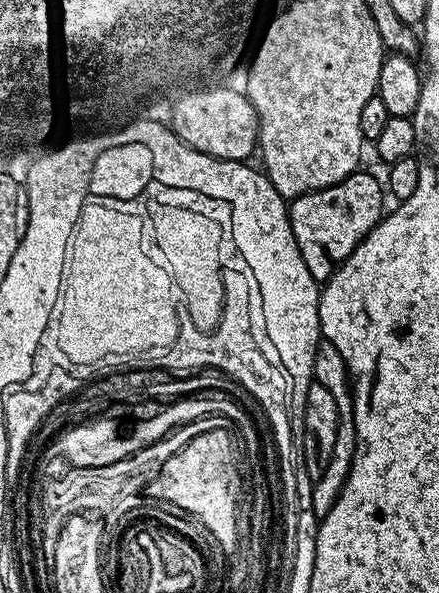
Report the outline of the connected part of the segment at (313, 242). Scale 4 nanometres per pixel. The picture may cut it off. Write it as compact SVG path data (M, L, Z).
M353 173L329 188L290 199L287 215L297 240L297 248L301 248L301 260L305 260L305 268L309 268L320 284L328 282L339 265L365 241L367 233L385 217L384 183L380 179L378 182L371 174L363 173Z

